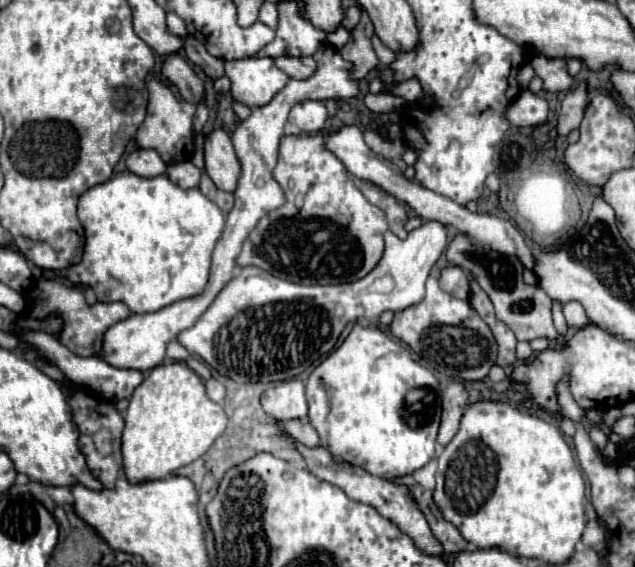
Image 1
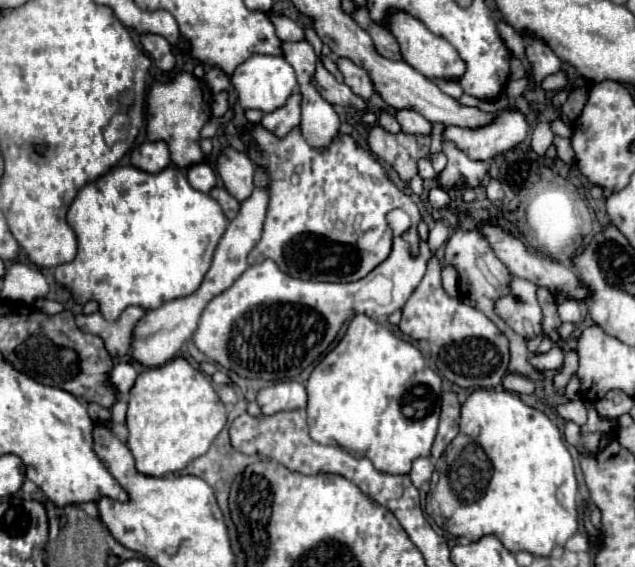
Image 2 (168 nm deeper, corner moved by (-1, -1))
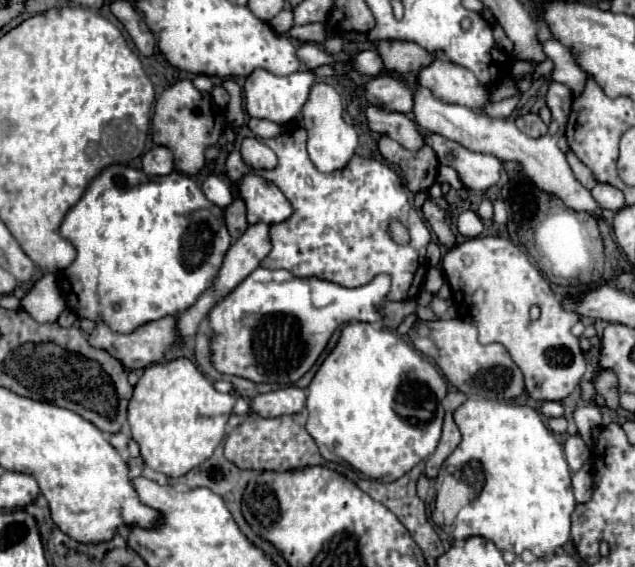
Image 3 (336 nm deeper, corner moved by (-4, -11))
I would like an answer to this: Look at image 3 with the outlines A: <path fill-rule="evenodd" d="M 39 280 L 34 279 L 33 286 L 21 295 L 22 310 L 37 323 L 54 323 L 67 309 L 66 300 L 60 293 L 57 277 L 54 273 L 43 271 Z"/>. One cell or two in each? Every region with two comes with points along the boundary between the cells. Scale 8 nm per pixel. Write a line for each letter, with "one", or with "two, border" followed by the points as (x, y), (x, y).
A: one

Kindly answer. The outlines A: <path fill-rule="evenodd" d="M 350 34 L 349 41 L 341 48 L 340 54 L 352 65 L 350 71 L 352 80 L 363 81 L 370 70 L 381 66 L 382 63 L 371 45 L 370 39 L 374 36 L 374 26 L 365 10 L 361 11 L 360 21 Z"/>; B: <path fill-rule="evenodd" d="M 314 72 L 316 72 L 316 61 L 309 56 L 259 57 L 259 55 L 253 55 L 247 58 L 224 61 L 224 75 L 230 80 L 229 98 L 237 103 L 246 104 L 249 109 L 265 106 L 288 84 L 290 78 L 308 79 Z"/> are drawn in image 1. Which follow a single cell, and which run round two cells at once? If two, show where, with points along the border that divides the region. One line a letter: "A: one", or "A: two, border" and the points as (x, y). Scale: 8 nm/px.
A: one
B: two, border (272, 57), (273, 62), (290, 77)

